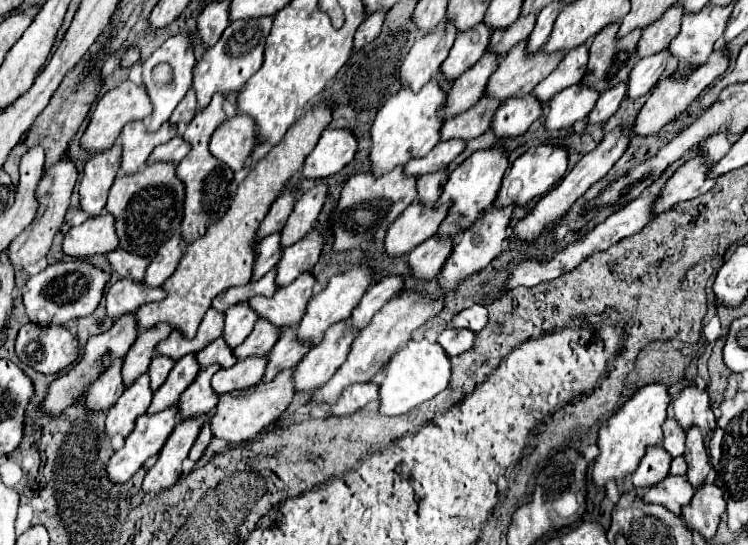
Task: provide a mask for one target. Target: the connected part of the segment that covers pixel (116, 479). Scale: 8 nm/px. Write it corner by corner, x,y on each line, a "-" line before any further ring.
169,407
155,415
141,415
133,433
125,439
123,449
115,451
107,463
111,483
127,483
149,457
157,455
177,425
177,407

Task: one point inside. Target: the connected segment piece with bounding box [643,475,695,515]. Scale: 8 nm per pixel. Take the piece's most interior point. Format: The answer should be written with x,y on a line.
674,492

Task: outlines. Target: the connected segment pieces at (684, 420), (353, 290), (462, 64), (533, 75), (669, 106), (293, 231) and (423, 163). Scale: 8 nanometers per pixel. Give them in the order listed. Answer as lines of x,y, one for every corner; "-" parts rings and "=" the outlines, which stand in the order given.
687,387
681,391
681,395
673,401
675,421
681,425
681,429
691,429
691,425
703,429
711,429
711,409
709,409
709,397
705,391
699,391
697,387
=
351,267
347,273
343,275
335,275
329,279
329,285
311,297
307,311
299,323
299,341
307,343
309,347
315,347
319,343
319,339
323,339
323,333
339,321
345,321
351,317
351,311
355,309
355,305
359,303
359,299
363,297
363,293
369,289
371,283
371,275
365,267
=
483,23
475,25
475,29
469,29
467,33
459,33
449,51
449,57
441,65
443,79
455,81
463,71
475,65
485,55
489,37
491,37
491,31
=
519,43
515,49
511,49
511,53
507,53
507,57
499,61
497,71
489,77
483,97
497,101
507,101
511,97
525,97
563,59
563,53
555,53
553,57
545,57
543,53
527,57
525,45
527,43
=
713,51
709,61
701,67
697,67
693,71
693,75
685,81
685,83
677,83
673,77
665,77
659,81
659,85
653,89
653,93
649,95
649,99
645,101
645,105
641,107
641,111
637,113
637,119
635,119
635,125
633,125
633,133
639,135
639,137
647,137
647,135
655,135
659,133
665,125
669,125
671,121
675,121
683,111
687,111
687,107
699,99
699,95
703,93
703,89
707,89
715,77
719,77
721,73
725,73
725,69
729,67
729,61
725,57
723,51
=
317,185
301,195
301,199
295,203
285,227
281,229
281,249
301,241
311,231
313,221
317,219
319,211
323,207
325,195
327,195
325,185
=
451,139
451,141
441,141
437,143
425,157
421,159
413,159
405,165
403,173
407,177
421,177
427,173
435,173
439,169
445,169
465,147
465,141
461,139

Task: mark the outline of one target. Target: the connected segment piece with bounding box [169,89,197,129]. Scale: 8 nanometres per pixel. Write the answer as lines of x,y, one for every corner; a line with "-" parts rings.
189,89
189,93
185,95
185,99
177,105
177,109
175,109
175,113
171,115
171,119
169,119
169,125
171,127
183,127
183,125
187,125
189,121
191,121
191,117
195,117
195,111
197,111
197,101
195,101
195,91
193,89

